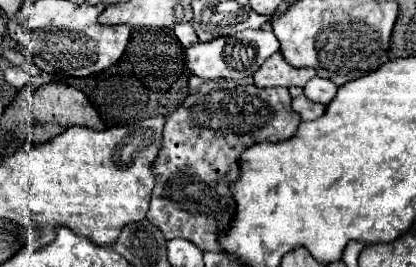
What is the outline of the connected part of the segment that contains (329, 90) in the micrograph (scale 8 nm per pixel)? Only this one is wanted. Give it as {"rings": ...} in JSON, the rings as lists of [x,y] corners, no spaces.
{"rings":[[[314,76],[306,86],[304,86],[304,94],[312,100],[312,102],[320,102],[320,104],[328,104],[334,94],[336,94],[338,86],[326,78]]]}

